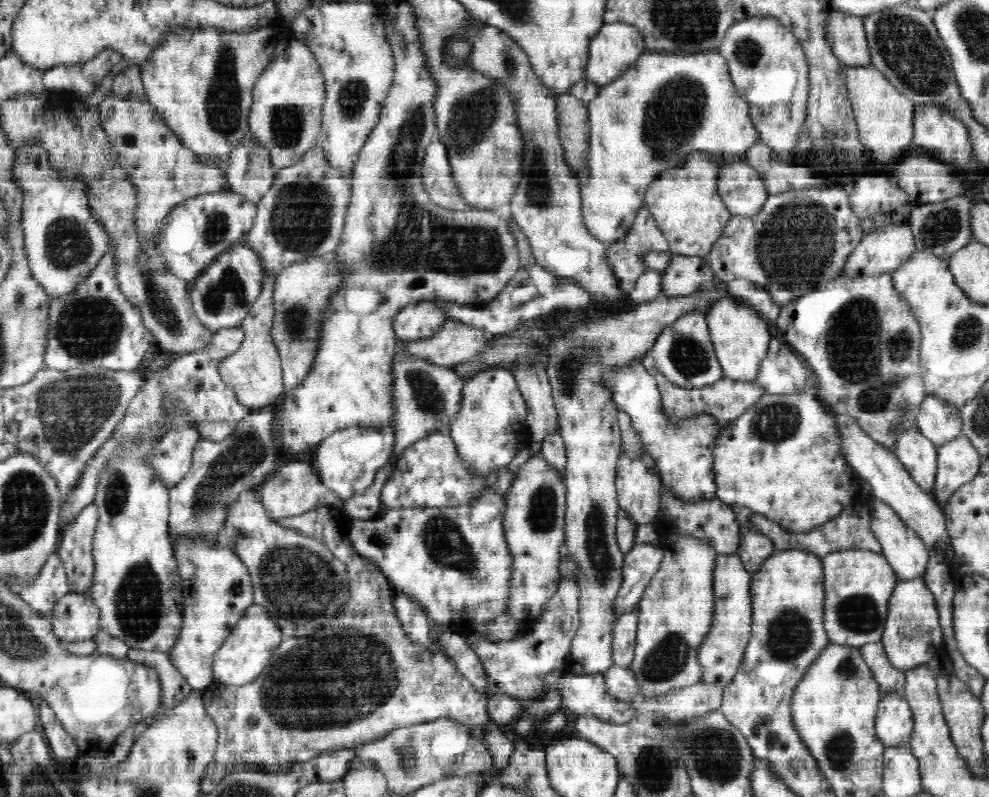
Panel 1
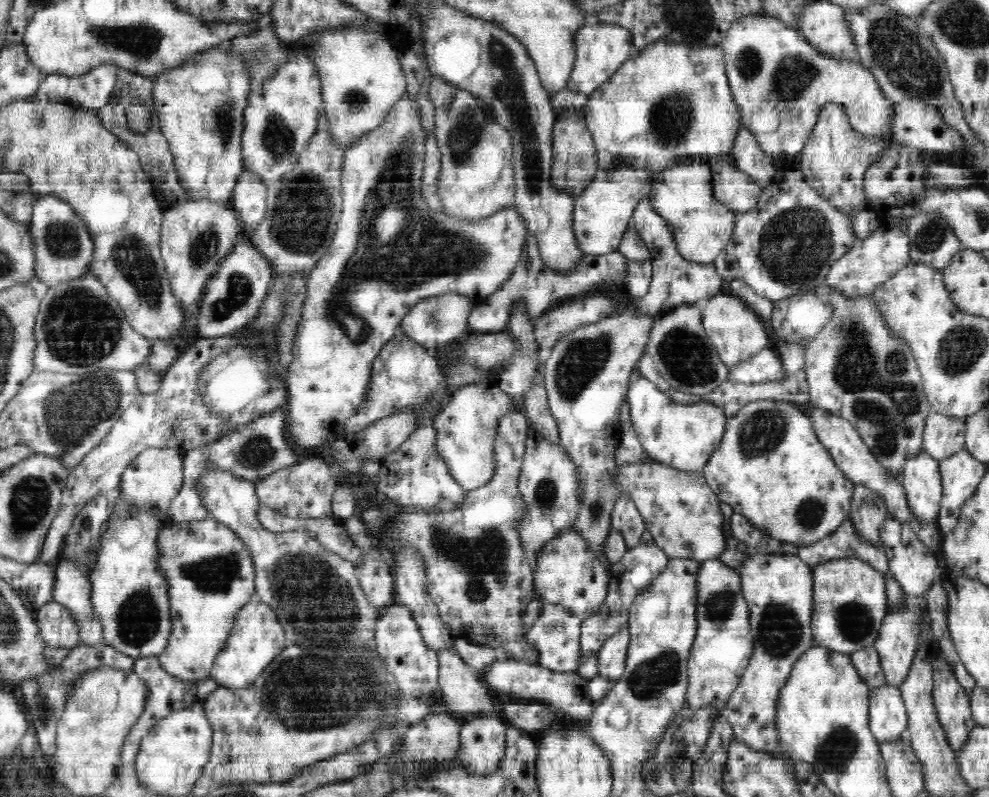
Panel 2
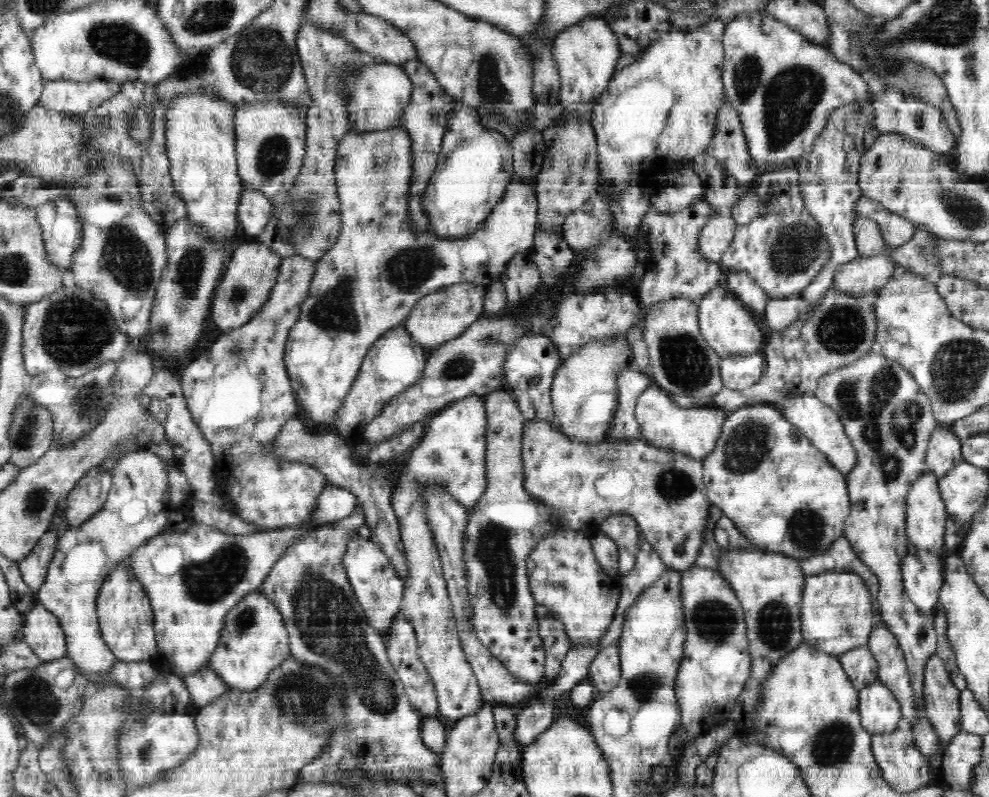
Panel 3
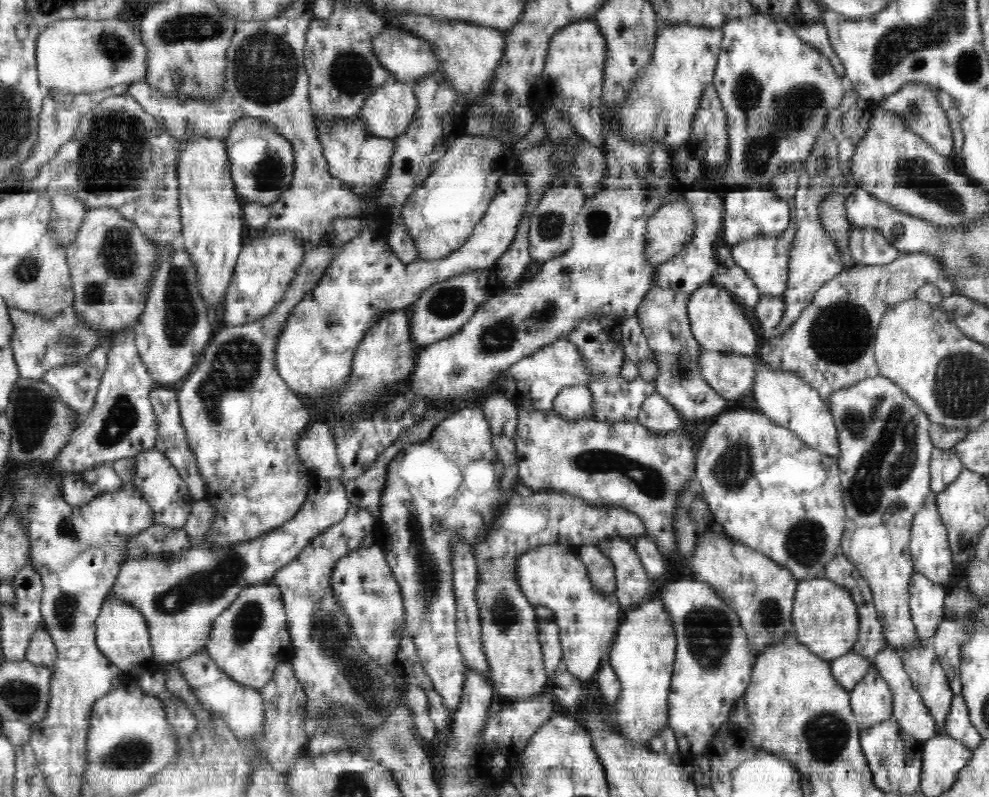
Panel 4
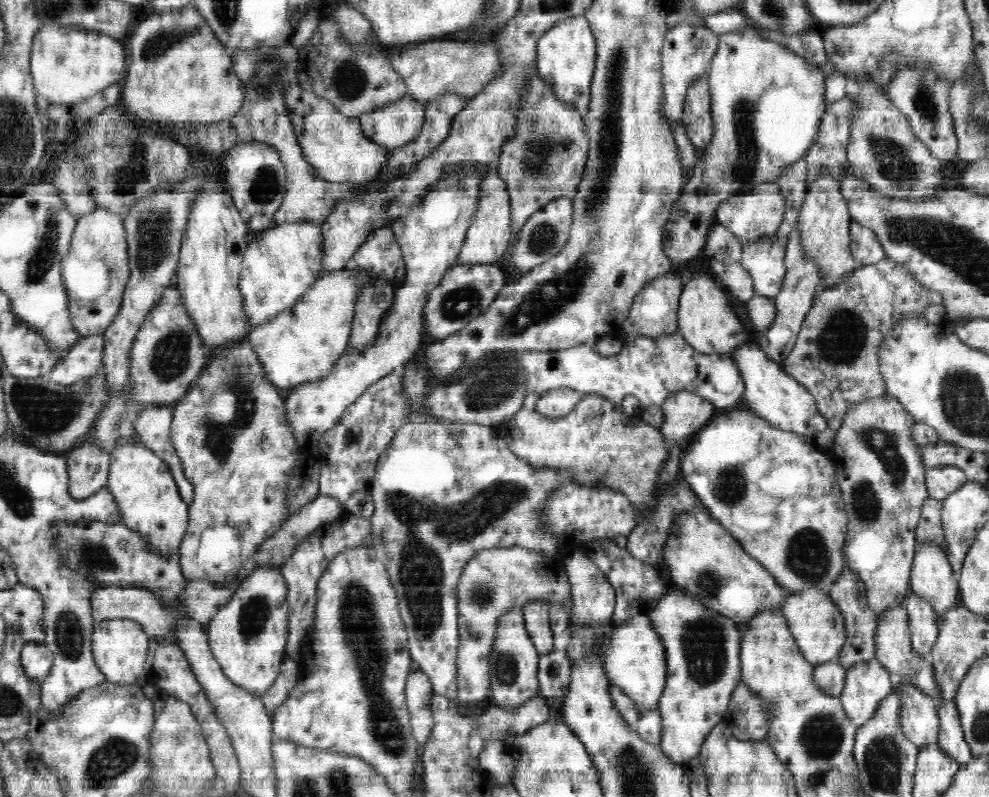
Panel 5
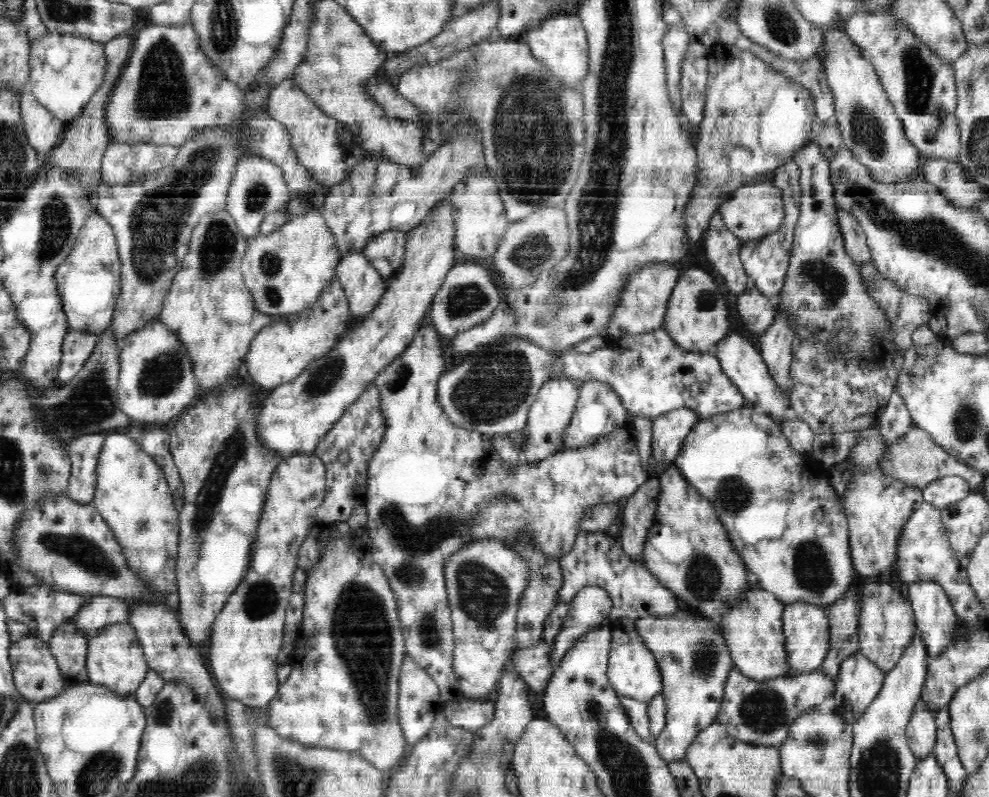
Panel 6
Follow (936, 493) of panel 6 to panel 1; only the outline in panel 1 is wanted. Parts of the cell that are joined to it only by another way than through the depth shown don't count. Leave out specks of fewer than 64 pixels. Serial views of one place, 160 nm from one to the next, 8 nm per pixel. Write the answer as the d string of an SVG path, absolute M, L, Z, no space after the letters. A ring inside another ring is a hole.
M927 394L926 399L922 400L916 420L917 428L937 447L962 435L963 422L959 408L934 395Z

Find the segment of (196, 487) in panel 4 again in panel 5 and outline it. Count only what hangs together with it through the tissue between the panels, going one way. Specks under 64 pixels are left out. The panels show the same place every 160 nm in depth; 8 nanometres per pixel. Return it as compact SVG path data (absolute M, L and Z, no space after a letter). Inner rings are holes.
M148 406L140 413L138 420L136 420L136 433L138 433L138 440L141 445L146 448L152 449L158 456L162 457L170 468L171 475L174 478L174 482L178 487L178 493L182 501L186 505L190 505L193 501L194 485L185 477L182 470L181 460L175 451L174 445L171 443L171 422L173 419L173 408L171 406Z

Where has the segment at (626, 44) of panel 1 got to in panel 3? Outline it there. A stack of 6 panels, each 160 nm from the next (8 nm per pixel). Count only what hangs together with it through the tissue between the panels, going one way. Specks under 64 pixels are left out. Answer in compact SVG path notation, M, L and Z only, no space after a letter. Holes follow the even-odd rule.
M602 18L584 19L558 33L552 46L552 57L559 67L560 90L559 103L586 104L600 96L614 76L618 58L622 53L618 35L609 23Z

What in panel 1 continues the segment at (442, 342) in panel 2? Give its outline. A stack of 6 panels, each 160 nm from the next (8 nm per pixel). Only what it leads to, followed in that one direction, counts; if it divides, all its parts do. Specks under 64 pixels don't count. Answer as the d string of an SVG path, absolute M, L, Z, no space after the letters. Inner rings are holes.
M420 301L401 308L393 317L393 331L397 338L414 342L432 338L450 320L440 305L433 301Z

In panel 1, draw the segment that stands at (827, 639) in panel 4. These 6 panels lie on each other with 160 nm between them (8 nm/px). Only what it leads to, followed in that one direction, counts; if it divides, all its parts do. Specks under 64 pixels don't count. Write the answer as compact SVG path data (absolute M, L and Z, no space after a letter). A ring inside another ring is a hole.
M840 549L822 558L824 571L823 627L832 644L862 647L880 641L889 600L898 581L883 553L872 549Z

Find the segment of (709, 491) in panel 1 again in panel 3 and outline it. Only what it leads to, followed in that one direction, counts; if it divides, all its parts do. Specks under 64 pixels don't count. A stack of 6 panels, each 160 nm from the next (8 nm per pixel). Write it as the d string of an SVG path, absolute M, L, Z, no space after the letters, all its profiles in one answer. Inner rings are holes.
M654 384L641 394L635 410L635 417L640 425L640 438L649 446L700 461L714 450L727 415L728 413L723 409L713 405L682 407L675 403L668 393Z

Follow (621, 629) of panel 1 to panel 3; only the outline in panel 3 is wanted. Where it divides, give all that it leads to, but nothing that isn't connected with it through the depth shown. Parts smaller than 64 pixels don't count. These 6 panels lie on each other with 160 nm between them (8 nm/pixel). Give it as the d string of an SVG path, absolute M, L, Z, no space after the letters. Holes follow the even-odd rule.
M617 642L602 647L589 666L588 680L599 695L616 688L621 679L620 653Z

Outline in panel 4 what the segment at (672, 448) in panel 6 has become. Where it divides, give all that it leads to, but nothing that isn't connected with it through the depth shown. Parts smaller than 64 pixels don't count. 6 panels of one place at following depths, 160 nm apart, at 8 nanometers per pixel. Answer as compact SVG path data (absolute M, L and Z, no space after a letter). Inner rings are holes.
M653 287L643 298L643 302L640 303L635 316L638 318L640 327L642 327L643 335L648 339L649 347L656 355L656 393L670 401L688 423L702 423L717 417L730 402L720 397L720 394L712 389L711 384L707 382L706 377L700 371L698 362L700 354L702 354L702 348L691 331L691 318L688 317L687 308L687 304L690 302L689 298L690 295L682 292Z

